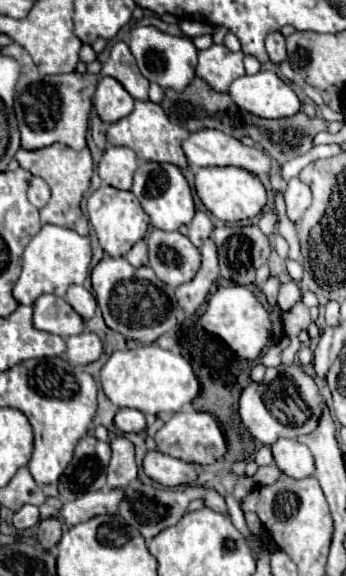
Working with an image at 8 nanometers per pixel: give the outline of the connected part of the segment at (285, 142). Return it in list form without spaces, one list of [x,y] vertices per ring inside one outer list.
[[[194,77],[192,83],[184,91],[174,91],[174,89],[164,89],[164,99],[160,103],[164,113],[174,121],[176,125],[182,125],[188,131],[194,129],[218,129],[226,135],[232,135],[236,139],[250,137],[254,143],[258,143],[278,165],[282,167],[286,161],[296,159],[300,155],[306,155],[312,147],[312,139],[316,133],[328,129],[328,121],[320,115],[308,117],[304,111],[298,111],[292,117],[282,117],[282,119],[264,119],[258,115],[250,115],[248,111],[238,109],[238,105],[232,101],[228,93],[220,93],[212,89],[204,79]]]

